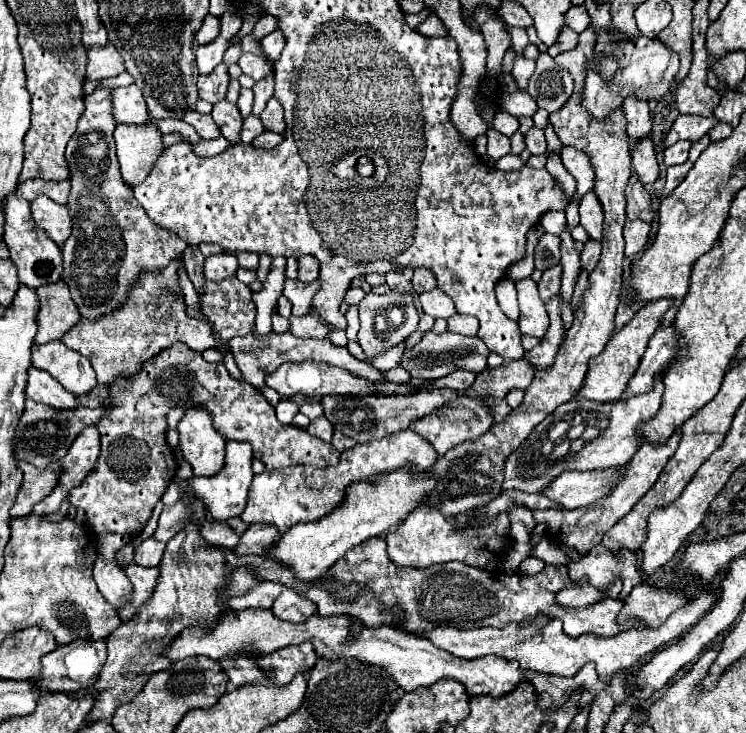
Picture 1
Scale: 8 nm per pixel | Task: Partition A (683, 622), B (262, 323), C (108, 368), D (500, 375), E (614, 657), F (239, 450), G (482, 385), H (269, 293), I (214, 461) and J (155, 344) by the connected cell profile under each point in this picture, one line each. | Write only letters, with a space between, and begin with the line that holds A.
A E
B H
C J
D G
F
I

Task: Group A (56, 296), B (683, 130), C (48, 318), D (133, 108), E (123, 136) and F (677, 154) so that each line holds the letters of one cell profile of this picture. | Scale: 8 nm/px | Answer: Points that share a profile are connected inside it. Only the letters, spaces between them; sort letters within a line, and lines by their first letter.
A C
B
D
E
F

